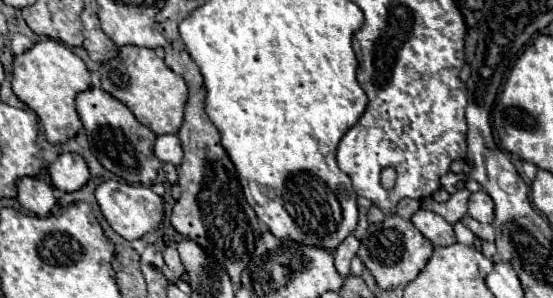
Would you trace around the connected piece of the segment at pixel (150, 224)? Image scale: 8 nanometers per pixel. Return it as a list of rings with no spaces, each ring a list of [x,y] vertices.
[[[104,181],[98,189],[96,189],[96,201],[106,217],[106,221],[110,223],[110,227],[122,235],[128,241],[140,239],[142,235],[146,235],[148,231],[156,229],[164,217],[164,201],[162,197],[158,197],[152,189],[144,187],[144,185],[130,185],[124,181]]]

